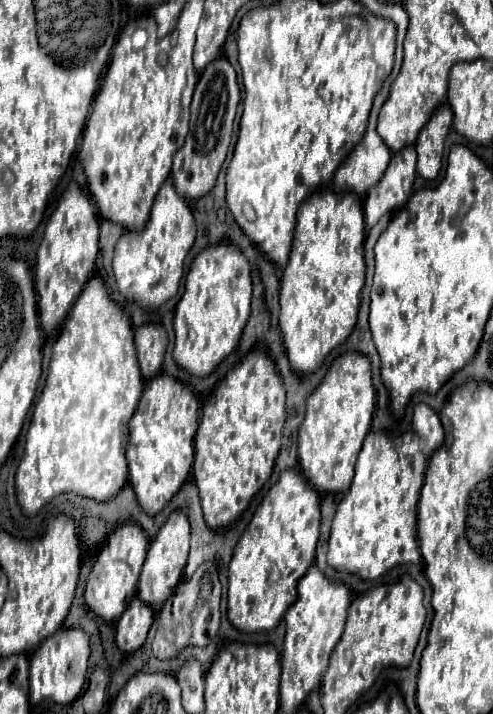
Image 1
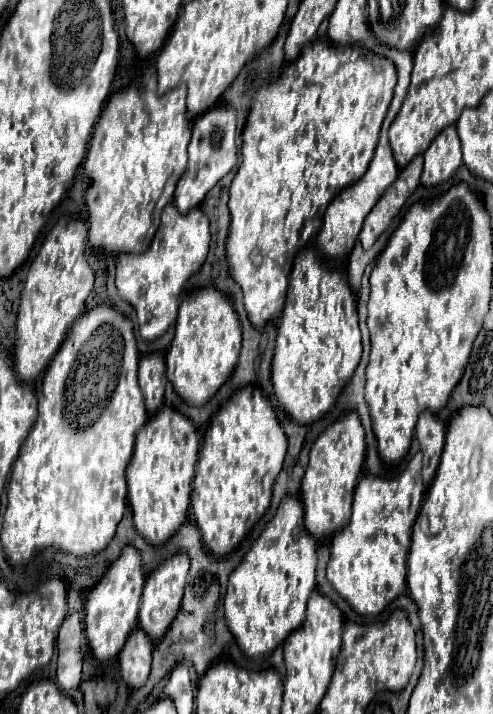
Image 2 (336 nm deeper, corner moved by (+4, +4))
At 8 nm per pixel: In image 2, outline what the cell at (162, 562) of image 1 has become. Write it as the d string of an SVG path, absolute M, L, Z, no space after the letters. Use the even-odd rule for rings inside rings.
M177 552L175 556L167 558L163 564L159 564L145 580L145 588L141 594L141 610L139 610L139 628L145 628L145 632L153 638L159 640L173 618L179 612L181 598L183 598L183 588L185 588L185 578L189 572L189 556L185 552Z

